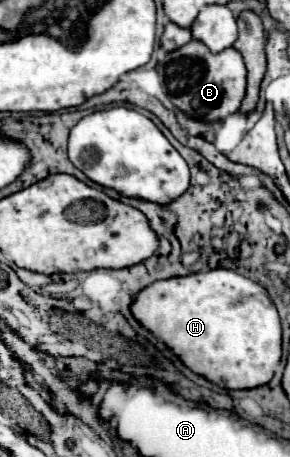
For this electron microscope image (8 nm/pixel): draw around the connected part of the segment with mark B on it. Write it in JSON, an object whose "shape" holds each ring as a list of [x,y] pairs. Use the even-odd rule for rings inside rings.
{"shape":[[[190,40],[174,52],[158,50],[158,68],[164,72],[168,96],[176,108],[190,112],[202,122],[220,122],[236,112],[246,94],[246,64],[236,48],[226,48],[218,54],[210,52],[200,40]]]}

